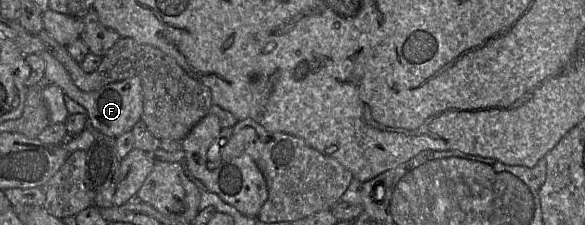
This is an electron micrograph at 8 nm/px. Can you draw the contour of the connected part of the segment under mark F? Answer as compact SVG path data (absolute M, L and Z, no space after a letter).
M48 50L39 54L46 64L44 82L59 86L65 95L83 106L92 127L98 132L110 136L119 137L133 129L141 120L143 112L143 91L141 80L131 77L122 81L110 83L92 92L81 91L72 81L72 78L63 64L61 64Z

